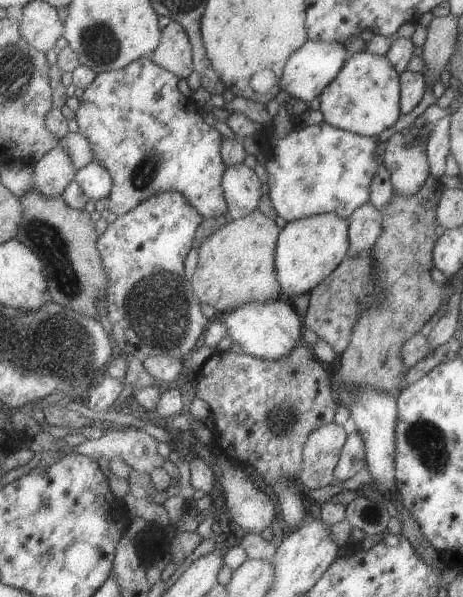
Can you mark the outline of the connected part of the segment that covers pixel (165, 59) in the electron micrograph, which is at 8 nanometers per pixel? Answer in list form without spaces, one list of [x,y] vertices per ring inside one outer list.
[[[171,21],[164,30],[164,41],[153,54],[157,64],[172,71],[179,78],[187,78],[194,70],[192,42],[180,22]]]

